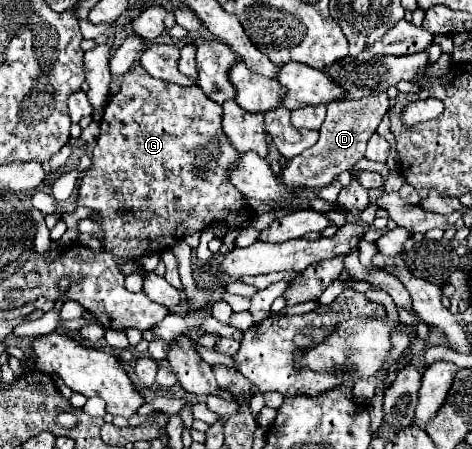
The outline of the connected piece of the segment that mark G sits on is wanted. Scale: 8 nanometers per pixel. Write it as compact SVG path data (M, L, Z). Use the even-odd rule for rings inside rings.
M135 65L133 71L129 71L129 73L123 75L123 79L121 79L121 91L117 95L109 97L109 103L107 103L107 107L103 111L103 117L101 117L101 135L99 135L97 145L93 149L93 165L85 171L85 175L81 179L79 201L77 201L77 205L85 205L85 207L89 207L89 209L93 209L93 211L99 213L97 221L101 223L101 227L105 231L103 247L107 247L107 251L119 253L121 257L125 257L127 253L139 253L139 255L145 255L145 253L163 253L177 239L181 239L181 237L185 237L187 233L193 233L193 231L203 231L213 221L225 221L229 227L239 227L239 225L243 225L243 221L249 219L249 205L247 205L247 201L243 201L241 193L227 181L227 169L231 165L235 165L237 151L229 145L227 137L223 137L221 117L223 117L223 109L215 101L211 101L201 91L199 85L181 87L181 85L175 85L175 83L169 83L169 81L155 79L141 65ZM143 197L149 197L149 201L143 203ZM119 209L129 209L129 213L127 215L119 215Z

